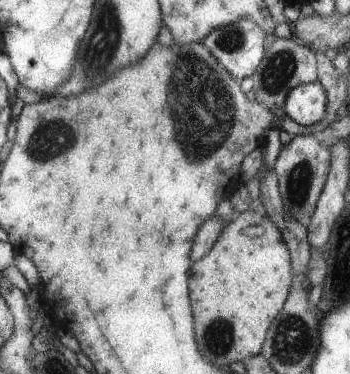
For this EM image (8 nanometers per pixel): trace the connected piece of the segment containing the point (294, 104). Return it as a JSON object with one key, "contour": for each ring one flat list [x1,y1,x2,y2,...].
{"contour":[[319,80,297,86,287,96,284,108,286,115,302,126,313,126,329,117,327,92]]}

